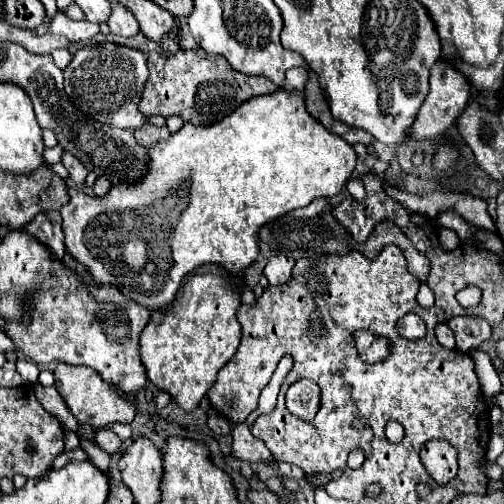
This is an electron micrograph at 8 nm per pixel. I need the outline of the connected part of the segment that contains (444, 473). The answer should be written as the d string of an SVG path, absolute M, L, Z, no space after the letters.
M429 440L420 451L421 462L437 484L447 484L457 474L457 452L447 440Z

